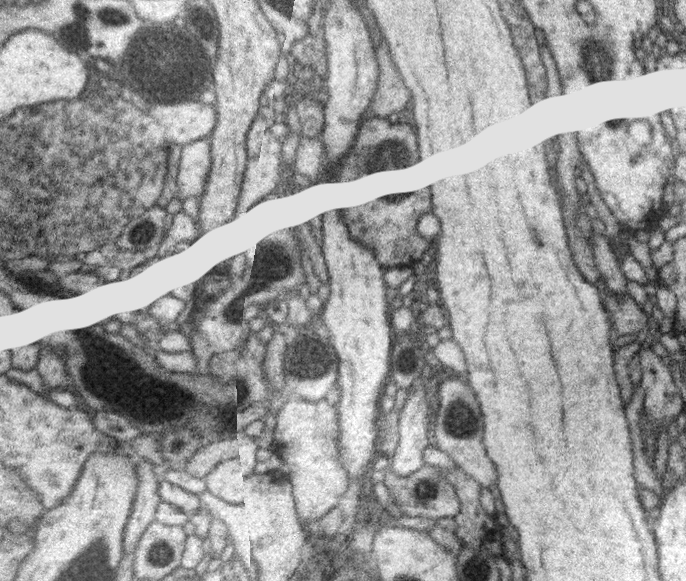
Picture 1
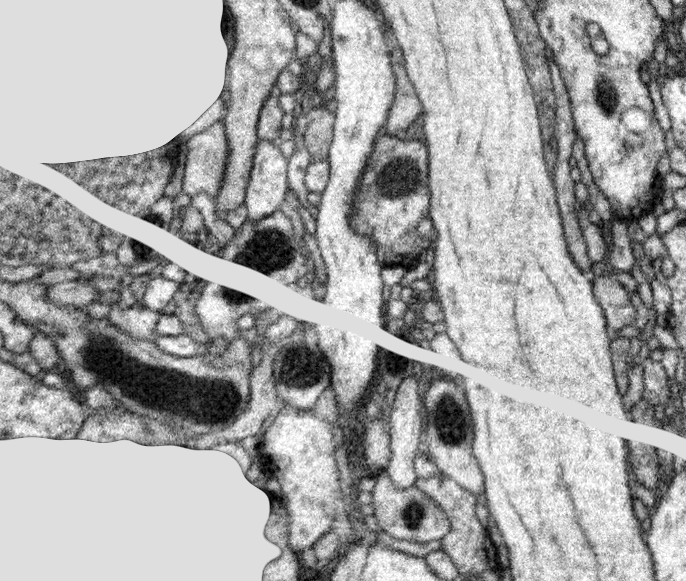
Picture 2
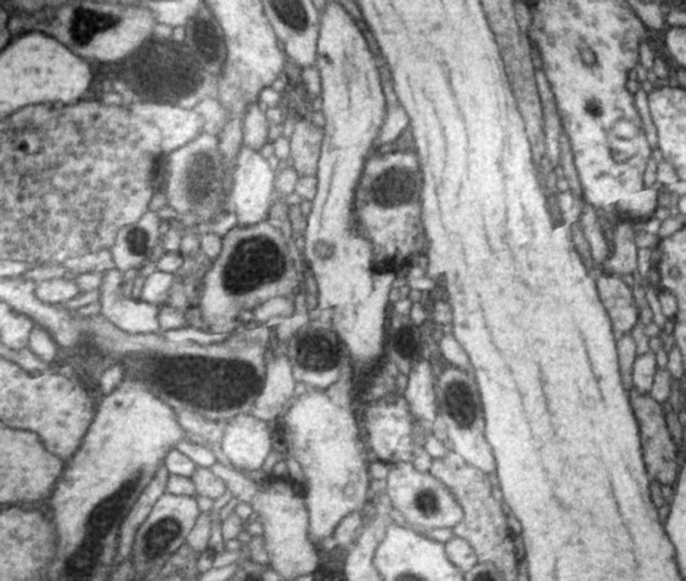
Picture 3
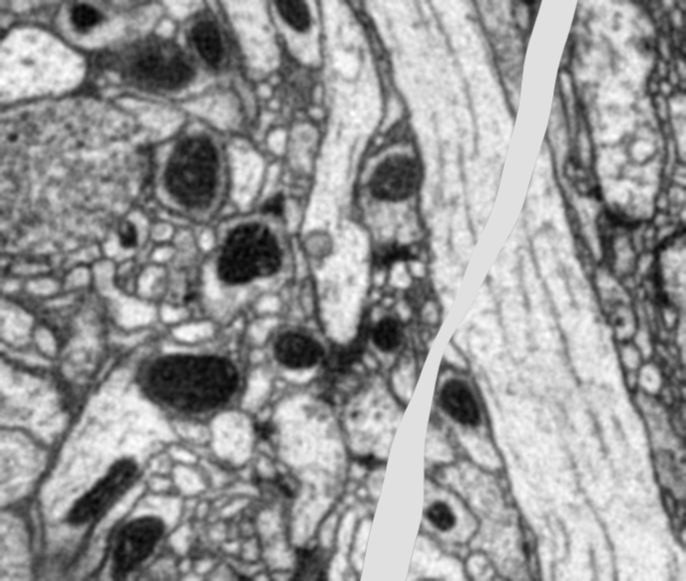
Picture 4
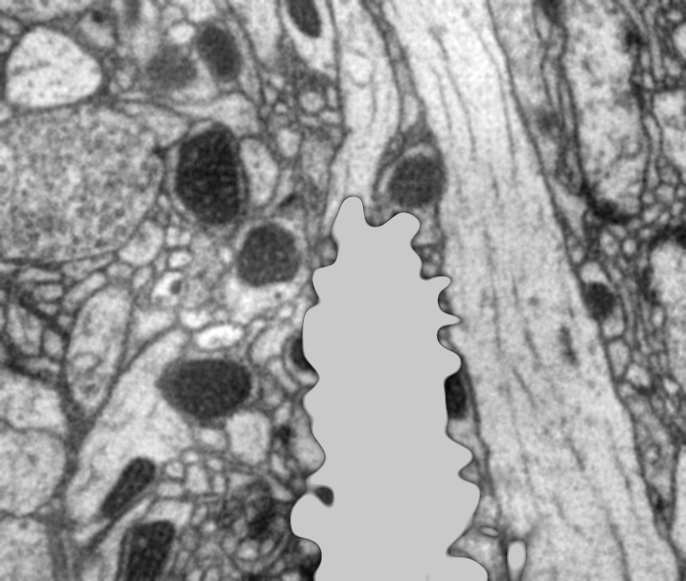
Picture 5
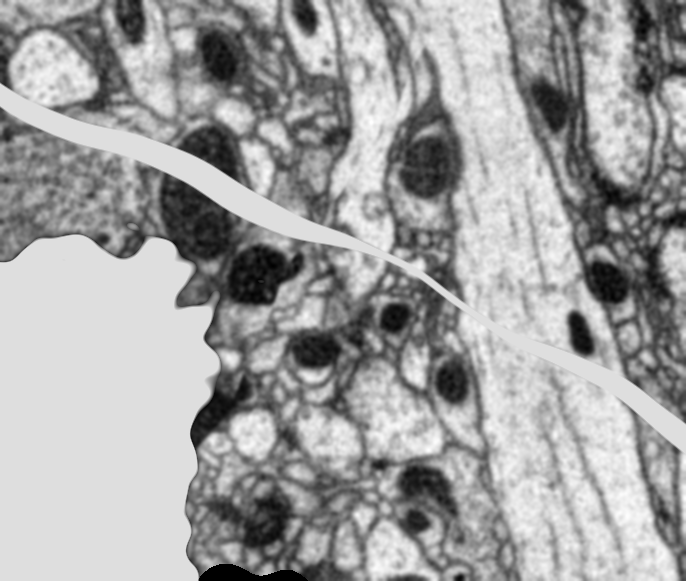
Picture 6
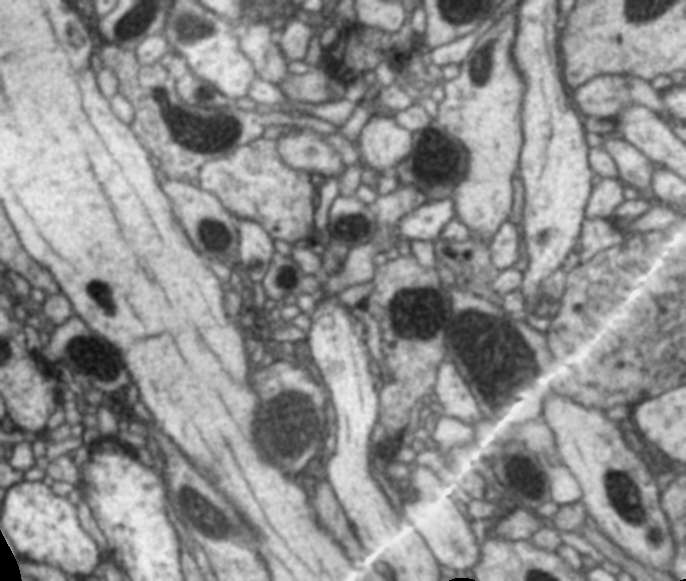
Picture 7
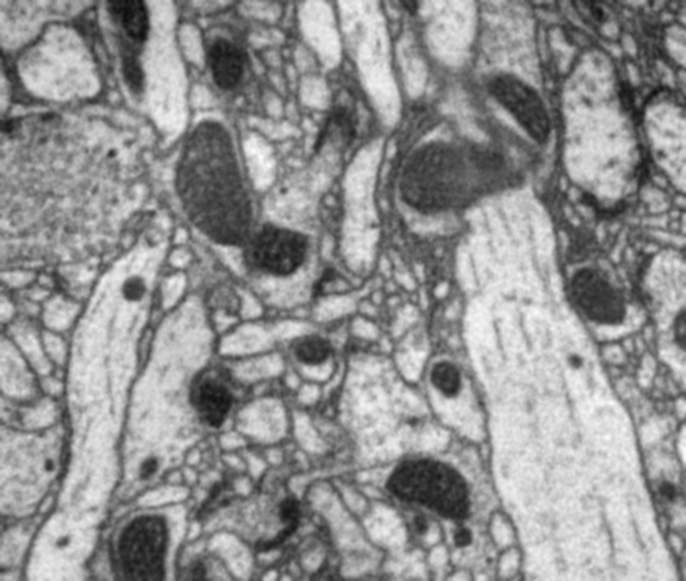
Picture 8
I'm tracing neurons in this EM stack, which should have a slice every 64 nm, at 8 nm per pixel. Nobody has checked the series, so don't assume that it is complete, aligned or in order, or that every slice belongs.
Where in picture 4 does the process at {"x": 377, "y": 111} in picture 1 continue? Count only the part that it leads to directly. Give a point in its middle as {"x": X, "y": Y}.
{"x": 395, "y": 110}

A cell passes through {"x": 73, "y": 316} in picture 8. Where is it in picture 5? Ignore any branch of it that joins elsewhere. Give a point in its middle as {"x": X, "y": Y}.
{"x": 70, "y": 303}

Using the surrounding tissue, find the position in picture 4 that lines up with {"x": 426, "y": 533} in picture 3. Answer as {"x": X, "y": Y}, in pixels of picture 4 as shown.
{"x": 442, "y": 544}

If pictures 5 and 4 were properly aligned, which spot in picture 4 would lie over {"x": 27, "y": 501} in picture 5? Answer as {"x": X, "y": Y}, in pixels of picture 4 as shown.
{"x": 11, "y": 496}

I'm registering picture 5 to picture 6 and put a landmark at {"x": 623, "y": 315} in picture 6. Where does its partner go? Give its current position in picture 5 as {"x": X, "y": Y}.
{"x": 613, "y": 332}

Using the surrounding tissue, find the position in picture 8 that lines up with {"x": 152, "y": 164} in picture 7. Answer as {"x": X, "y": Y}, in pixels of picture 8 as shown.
{"x": 488, "y": 467}

